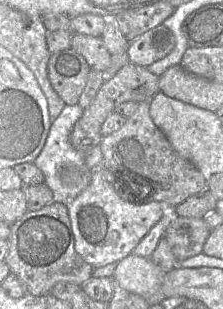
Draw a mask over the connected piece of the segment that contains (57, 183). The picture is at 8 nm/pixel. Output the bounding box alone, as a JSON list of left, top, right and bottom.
[34,104,93,203]

